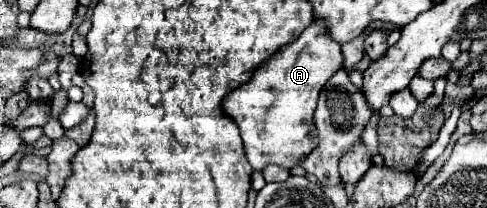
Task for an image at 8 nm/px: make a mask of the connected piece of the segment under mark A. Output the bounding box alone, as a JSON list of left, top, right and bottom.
[221,24,341,170]

